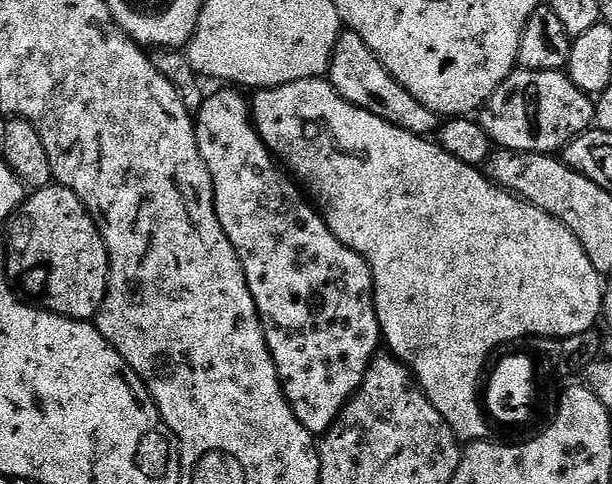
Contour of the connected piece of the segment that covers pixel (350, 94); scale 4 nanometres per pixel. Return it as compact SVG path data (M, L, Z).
M342 30L339 40L331 54L331 70L329 72L331 88L345 101L373 113L373 117L381 117L381 121L389 121L389 125L397 125L397 129L405 129L414 135L431 137L441 126L440 116L430 111L413 93L409 93L381 65L378 57L371 52L369 45L357 37L357 33Z

